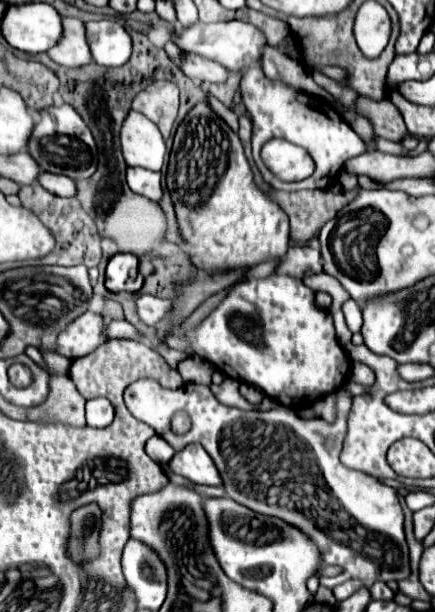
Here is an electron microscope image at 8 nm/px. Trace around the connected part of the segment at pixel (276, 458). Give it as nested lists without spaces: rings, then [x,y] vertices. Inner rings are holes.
[[[155,380],[133,382],[131,388],[125,390],[125,404],[137,420],[149,424],[175,450],[183,450],[187,444],[199,442],[209,452],[215,466],[219,468],[229,498],[259,514],[281,518],[301,528],[307,536],[311,536],[319,546],[325,564],[343,566],[343,572],[339,576],[327,578],[327,588],[335,588],[337,584],[343,584],[353,578],[363,580],[367,588],[371,588],[375,578],[383,582],[403,580],[409,576],[409,550],[403,534],[403,510],[397,500],[397,492],[391,486],[379,482],[375,476],[341,464],[339,454],[347,432],[347,414],[351,410],[351,396],[345,390],[337,390],[335,396],[337,396],[335,422],[325,422],[323,418],[303,420],[287,406],[277,406],[265,412],[259,410],[245,412],[217,402],[209,386],[183,384],[177,390],[167,390],[161,388]],[[177,412],[185,412],[191,418],[191,430],[185,434],[175,434],[171,430],[171,420]]]

